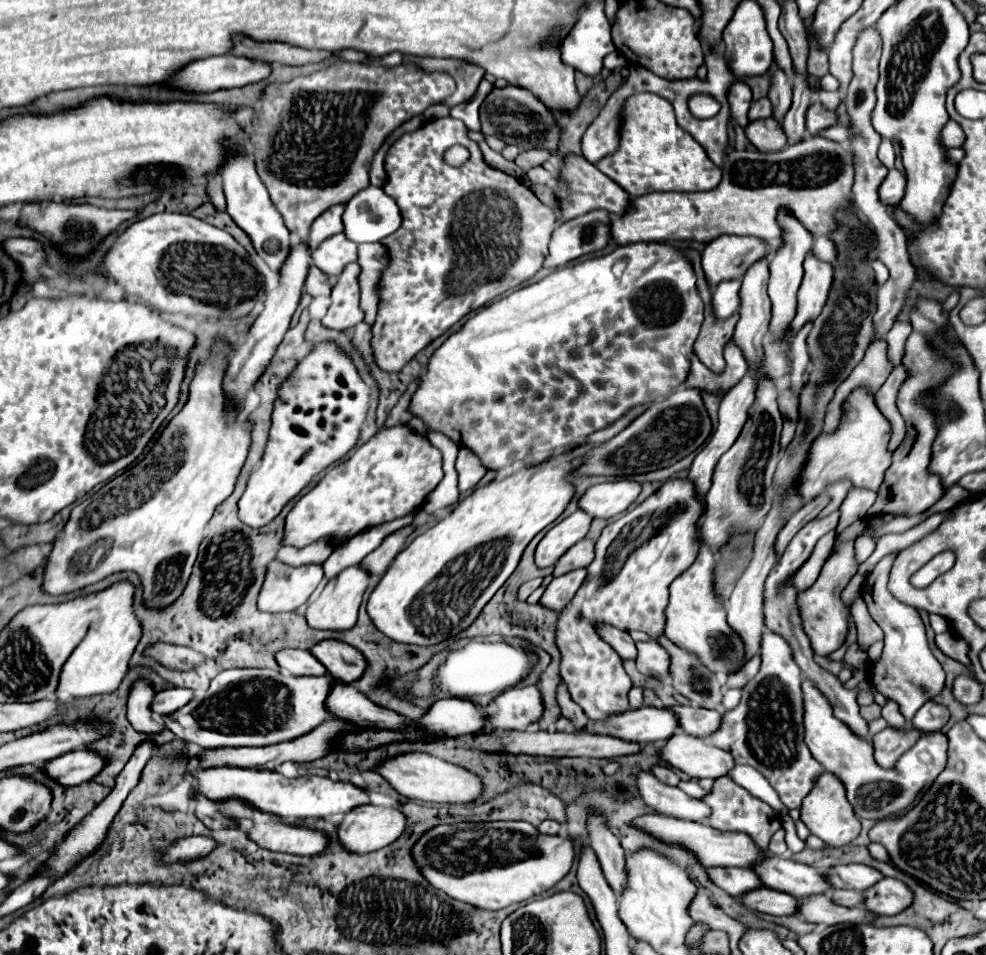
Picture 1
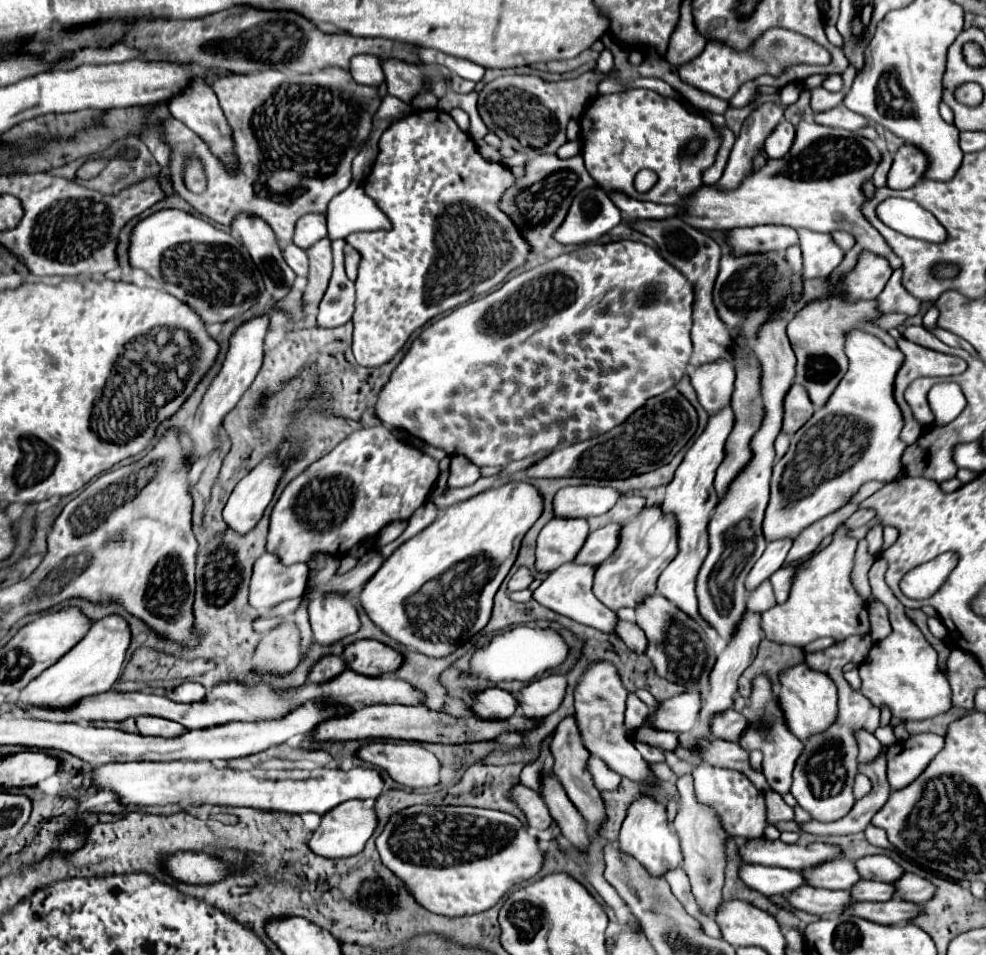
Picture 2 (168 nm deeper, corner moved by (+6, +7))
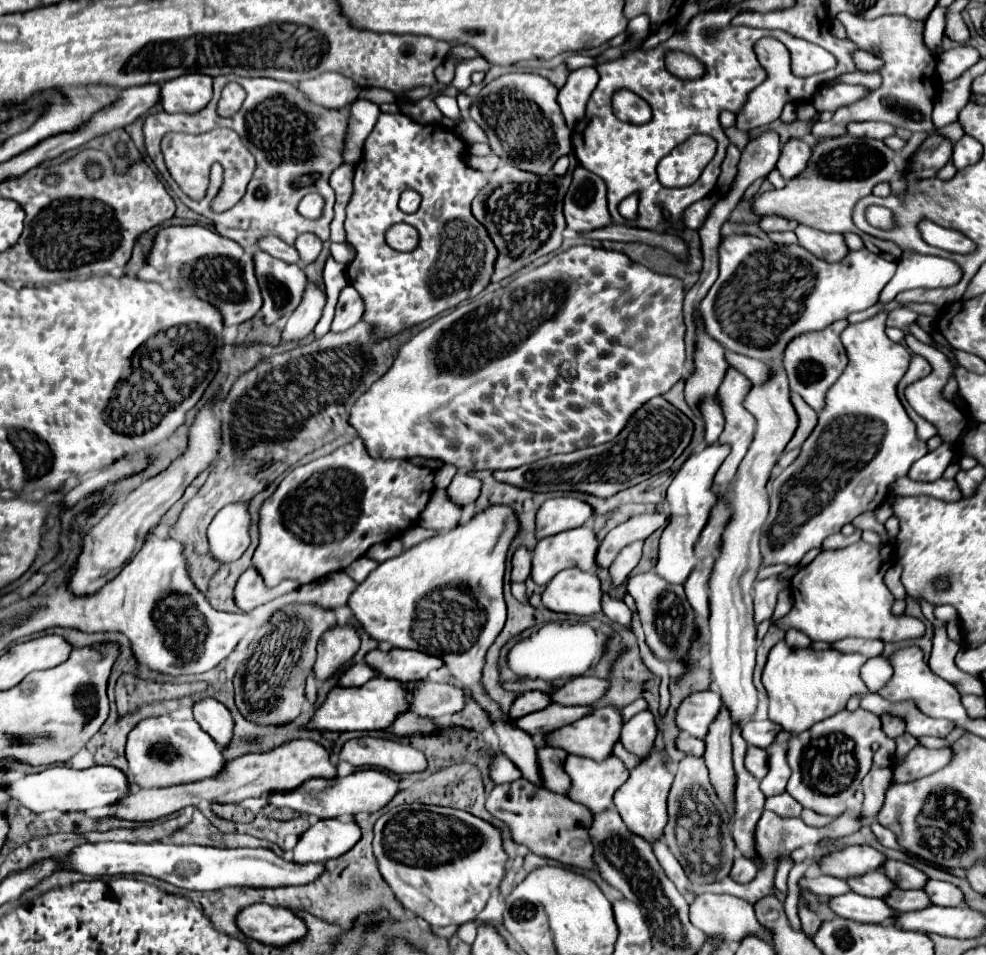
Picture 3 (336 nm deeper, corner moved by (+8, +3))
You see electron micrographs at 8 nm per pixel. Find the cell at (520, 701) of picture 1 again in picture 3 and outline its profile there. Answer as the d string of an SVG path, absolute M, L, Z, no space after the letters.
M576 677L564 687L556 689L552 693L554 703L560 705L590 705L606 695L610 689L608 679L596 679L596 677Z

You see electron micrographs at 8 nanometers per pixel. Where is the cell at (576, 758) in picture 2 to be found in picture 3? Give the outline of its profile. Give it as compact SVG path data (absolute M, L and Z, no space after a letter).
M538 749L538 765L540 775L544 777L544 787L554 793L566 795L570 789L570 777L564 773L564 749Z

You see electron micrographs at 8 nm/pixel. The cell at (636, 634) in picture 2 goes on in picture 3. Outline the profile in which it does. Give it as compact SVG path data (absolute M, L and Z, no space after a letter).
M602 593L602 611L610 621L616 621L622 625L630 623L630 609L626 607L626 603L622 599L608 597L608 593Z

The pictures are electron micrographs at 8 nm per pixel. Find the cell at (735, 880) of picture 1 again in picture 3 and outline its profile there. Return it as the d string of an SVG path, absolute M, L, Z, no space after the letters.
M822 875L816 879L800 879L800 887L820 897L836 897L836 895L844 895L852 891L848 889L848 883L844 879L836 879L832 875Z

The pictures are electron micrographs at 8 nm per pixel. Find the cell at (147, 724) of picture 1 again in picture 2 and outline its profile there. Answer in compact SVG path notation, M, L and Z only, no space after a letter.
M150 715L138 717L138 719L136 719L136 725L138 725L138 731L140 731L140 735L178 737L178 735L186 733L186 729L184 729L180 723L174 723L174 721L162 719L162 717L150 717Z

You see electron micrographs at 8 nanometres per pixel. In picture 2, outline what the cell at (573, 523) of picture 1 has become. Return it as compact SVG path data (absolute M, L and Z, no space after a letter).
M552 517L540 531L536 541L536 569L542 573L550 573L554 567L560 567L574 559L574 553L580 551L584 539L588 535L588 523L586 519L564 519L564 517Z

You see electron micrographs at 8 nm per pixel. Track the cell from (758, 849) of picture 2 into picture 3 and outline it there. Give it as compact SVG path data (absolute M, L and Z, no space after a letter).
M860 845L860 847L844 847L840 851L824 855L820 861L820 869L826 875L848 879L848 877L860 877L868 871L876 871L884 865L884 861L886 857L880 851L868 845Z

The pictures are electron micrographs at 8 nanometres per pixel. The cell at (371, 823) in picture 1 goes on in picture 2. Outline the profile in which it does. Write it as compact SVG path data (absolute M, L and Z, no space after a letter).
M352 799L352 801L346 801L334 809L330 809L322 817L322 823L312 833L308 845L316 855L322 855L322 857L352 857L364 849L366 841L374 835L376 827L378 827L378 813L374 809L374 803L362 801L362 799Z

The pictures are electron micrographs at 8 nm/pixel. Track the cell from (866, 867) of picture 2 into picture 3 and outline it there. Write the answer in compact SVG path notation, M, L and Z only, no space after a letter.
M890 859L882 865L882 869L892 881L896 881L896 885L900 889L924 889L924 885L928 881L926 873L922 873L914 865L908 865L908 863L902 863L902 861Z

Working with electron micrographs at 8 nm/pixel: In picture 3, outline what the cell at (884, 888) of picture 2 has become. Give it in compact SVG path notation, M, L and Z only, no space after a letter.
M896 889L894 893L890 893L884 899L892 909L896 909L898 913L908 913L908 911L920 911L926 909L928 905L932 905L930 897L924 893L924 889L920 891L902 891Z

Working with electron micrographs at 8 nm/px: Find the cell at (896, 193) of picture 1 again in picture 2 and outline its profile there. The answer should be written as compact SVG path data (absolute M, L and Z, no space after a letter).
M902 145L894 155L892 169L888 173L886 185L890 189L910 189L916 185L926 171L926 157L912 145Z

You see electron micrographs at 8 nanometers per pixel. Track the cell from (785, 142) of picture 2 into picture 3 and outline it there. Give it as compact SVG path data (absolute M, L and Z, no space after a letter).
M790 139L778 159L780 175L790 181L790 177L798 177L808 167L808 157L812 157L812 147L802 139Z

